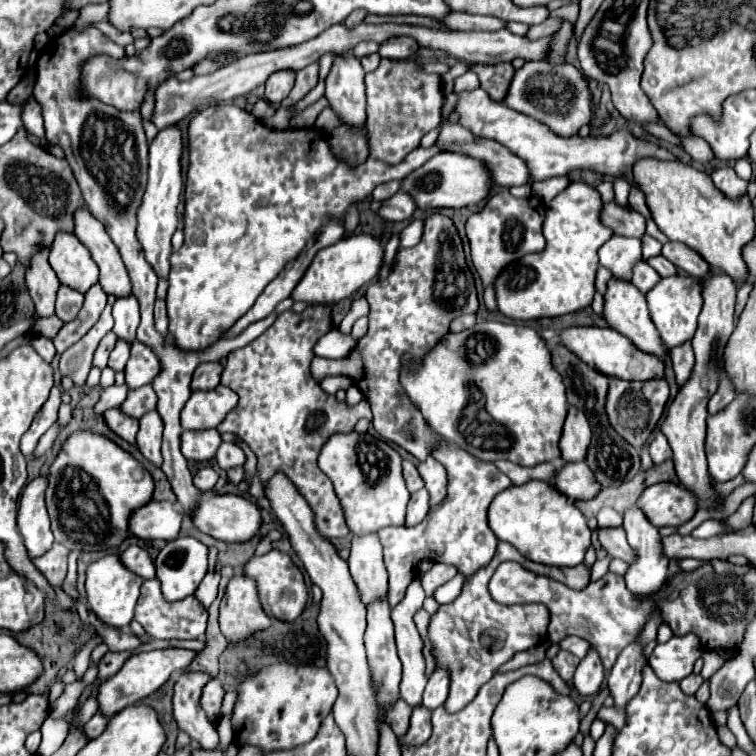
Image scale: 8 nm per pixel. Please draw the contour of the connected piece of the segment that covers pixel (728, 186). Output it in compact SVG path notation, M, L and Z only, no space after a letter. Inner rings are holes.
M722 167L722 169L716 169L714 173L712 173L712 181L714 181L714 185L722 191L722 193L726 193L728 197L732 197L732 199L736 199L736 197L740 197L742 193L746 193L746 181L742 181L738 175L736 175L736 171L732 169L732 167Z

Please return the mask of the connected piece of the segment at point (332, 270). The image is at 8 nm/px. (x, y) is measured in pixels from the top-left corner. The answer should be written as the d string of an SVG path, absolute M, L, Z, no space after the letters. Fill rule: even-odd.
M364 233L346 235L338 243L324 247L316 253L308 271L304 273L304 277L300 279L300 283L296 285L296 289L292 291L290 297L294 301L318 303L318 305L338 303L338 301L354 295L362 285L366 285L380 271L382 255L384 255L384 247L372 235L364 235Z

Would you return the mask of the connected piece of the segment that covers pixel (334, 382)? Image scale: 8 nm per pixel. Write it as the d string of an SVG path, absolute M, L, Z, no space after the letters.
M328 377L328 379L322 381L324 391L328 391L332 395L335 395L338 389L344 389L346 391L350 385L352 385L352 381L348 377Z

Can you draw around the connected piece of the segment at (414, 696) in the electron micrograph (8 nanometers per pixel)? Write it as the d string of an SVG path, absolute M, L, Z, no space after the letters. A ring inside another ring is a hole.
M418 572L414 581L408 585L404 599L392 609L392 623L394 623L394 633L396 633L396 647L398 647L398 657L402 661L402 683L400 683L400 697L408 703L408 705L418 705L422 703L422 693L426 687L426 675L424 675L424 657L422 657L422 639L418 635L418 629L414 625L414 615L418 609L422 609L422 601L426 594L422 588L423 573Z

